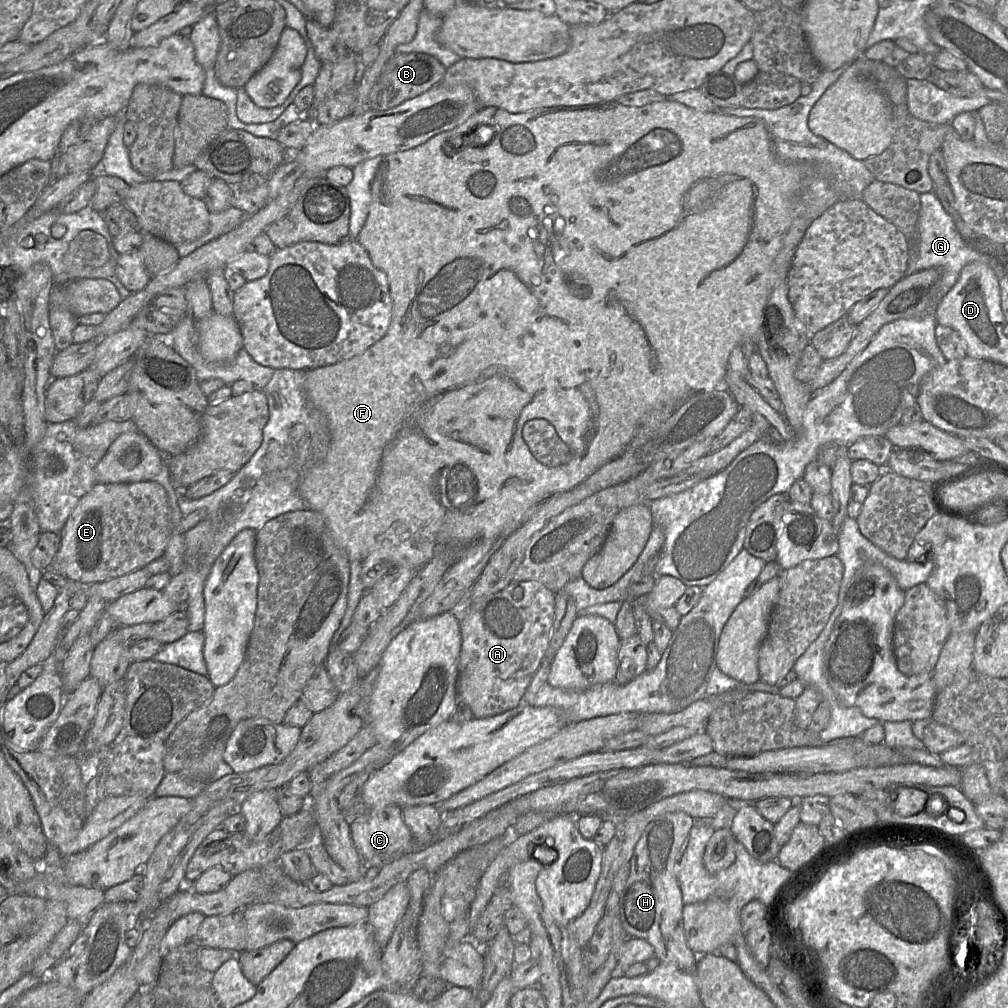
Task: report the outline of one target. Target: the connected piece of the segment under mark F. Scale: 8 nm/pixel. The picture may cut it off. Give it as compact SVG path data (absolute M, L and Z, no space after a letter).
M665 99L665 100L662 100L662 101L657 101L657 102L652 102L652 103L649 103L649 104L647 104L647 105L644 105L644 106L641 106L641 107L635 107L635 106L625 106L625 105L621 105L621 104L619 104L619 103L618 103L618 102L617 102L617 101L611 101L611 102L606 102L606 103L598 103L598 104L587 104L587 105L573 105L573 106L553 106L553 107L545 107L545 108L540 108L540 109L535 109L535 110L531 110L531 111L528 111L528 112L523 112L523 113L510 113L510 112L508 112L508 111L506 111L506 110L504 110L504 109L501 109L501 108L498 108L498 107L494 107L494 106L490 106L490 107L486 107L486 108L482 108L482 109L480 109L480 110L478 110L478 111L477 111L477 112L476 112L476 113L474 113L474 114L473 114L473 115L472 115L472 116L470 116L470 117L469 117L469 118L468 118L468 119L467 119L467 120L466 120L466 121L465 121L465 122L463 122L463 123L462 123L462 124L460 124L460 125L458 125L458 126L457 126L457 127L455 127L455 128L453 128L453 129L451 129L451 130L448 130L448 131L444 131L444 132L441 132L441 133L439 133L439 134L437 134L437 135L435 135L435 136L433 136L433 137L431 137L431 138L430 138L430 139L429 139L429 140L427 140L427 141L426 141L426 142L424 142L424 143L423 143L423 144L421 144L421 145L418 145L418 146L416 146L416 147L414 147L414 148L411 148L411 149L408 149L408 150L404 150L404 151L399 151L399 152L395 152L395 153L392 153L392 154L389 154L389 155L387 155L387 156L385 156L385 157L384 157L384 159L383 159L383 161L382 161L382 162L381 162L381 164L380 164L380 166L379 166L379 167L378 167L378 169L377 169L377 172L376 172L376 174L375 174L375 177L374 177L374 179L373 179L373 181L372 181L372 183L371 183L371 203L370 203L370 208L369 208L369 213L368 213L368 216L367 216L367 218L366 218L366 221L365 221L365 223L364 223L364 225L363 225L363 227L362 227L362 229L361 229L361 231L360 231L360 233L359 233L359 235L358 235L358 238L357 238L357 241L358 241L358 243L360 243L360 244L361 244L361 245L362 245L362 246L363 246L363 247L364 247L364 248L365 248L365 249L366 249L366 251L367 251L367 253L368 253L368 255L369 255L369 257L370 257L370 259L371 259L371 262L372 262L372 264L373 264L373 265L374 265L374 266L375 266L375 267L376 267L376 268L378 268L378 269L380 269L380 270L382 270L382 271L383 271L383 272L384 272L384 273L385 273L385 274L386 274L386 275L387 275L387 277L388 277L388 282L389 282L389 291L390 291L390 296L391 296L391 299L392 299L392 319L391 319L391 323L390 323L390 325L389 325L389 328L388 328L388 330L387 330L387 332L386 332L386 334L385 334L385 335L384 335L384 336L383 336L383 337L382 337L382 338L381 338L381 339L379 339L379 340L378 340L378 341L376 341L376 342L375 342L375 343L373 343L373 344L372 344L372 345L371 345L371 346L369 346L369 347L368 347L368 348L367 348L367 349L366 349L366 350L365 350L365 351L363 351L363 352L362 352L362 353L360 353L360 354L358 354L358 355L356 355L356 356L353 356L353 357L351 357L351 358L349 358L349 359L345 359L345 360L341 360L341 361L339 361L339 362L336 362L336 363L334 363L334 364L329 364L329 365L327 365L327 366L323 366L323 367L319 367L319 368L312 368L312 369L310 369L310 370L306 370L306 373L305 373L305 380L304 380L304 390L305 390L305 393L306 393L306 396L307 396L307 399L308 399L308 401L309 401L309 402L310 402L310 404L311 404L311 405L312 405L312 406L313 406L313 407L314 407L314 408L315 408L315 409L317 409L317 410L318 410L318 411L319 411L319 412L320 412L320 413L321 413L321 414L322 414L322 415L323 415L323 417L324 417L324 419L325 419L325 421L326 421L326 424L327 424L327 427L328 427L328 430L329 430L329 447L328 447L328 451L327 451L327 453L326 453L326 455L325 455L325 457L324 457L324 459L323 459L323 460L321 460L321 461L320 461L320 462L319 462L319 463L315 463L315 464L314 464L314 465L313 465L313 466L312 466L312 467L310 467L310 468L309 468L309 469L307 469L307 470L306 470L306 473L305 473L305 474L304 474L304 475L303 475L303 476L302 476L302 477L301 477L301 481L300 481L300 483L299 483L299 488L298 488L298 489L299 489L299 494L300 494L300 495L301 495L301 497L302 497L302 498L303 498L303 499L304 499L304 500L305 500L305 502L306 502L306 503L307 503L307 506L308 506L308 508L309 508L309 509L312 509L312 510L315 510L315 511L317 511L317 512L319 512L319 513L320 513L320 514L322 514L322 516L323 516L323 517L324 517L324 519L325 519L325 521L326 521L326 524L327 524L327 527L328 527L328 529L329 529L329 532L330 532L330 534L331 534L331 536L332 536L332 538L333 538L333 539L334 539L334 540L335 540L335 541L336 541L336 543L337 543L337 544L338 544L338 545L339 545L339 546L340 546L340 547L341 547L341 548L342 548L342 549L343 549L343 550L344 550L344 551L345 551L345 552L346 552L346 554L347 554L347 556L348 556L348 557L349 557L349 559L361 559L361 560L363 560L363 559L364 559L364 558L365 558L365 557L367 557L367 555L368 555L368 554L370 554L370 553L371 553L371 552L379 552L379 553L380 553L380 554L381 554L381 555L382 555L382 556L383 556L383 557L384 557L384 558L386 558L386 559L387 559L387 560L389 560L389 561L390 561L390 562L392 562L392 563L393 563L393 564L394 564L394 567L408 567L408 568L413 568L413 569L420 569L420 568L422 568L422 567L423 567L423 566L425 566L425 565L426 565L426 564L427 564L427 563L429 563L429 562L430 562L430 561L431 561L431 560L432 560L432 559L433 559L433 558L434 558L434 556L435 556L435 555L436 555L436 554L437 554L437 553L439 553L439 552L450 552L450 553L451 553L451 554L452 554L452 557L453 557L453 563L454 563L454 562L455 562L455 561L456 561L456 560L457 560L457 559L458 559L458 558L459 558L459 557L460 557L460 556L461 556L461 554L462 554L462 553L463 553L463 552L464 552L464 551L466 551L466 550L467 550L467 549L468 549L468 548L469 548L469 547L471 547L471 546L472 546L472 545L474 545L474 544L476 544L476 543L478 543L478 542L480 542L480 541L484 541L484 540L490 540L490 539L499 539L499 538L506 538L506 537L508 537L508 536L509 536L509 535L511 535L511 534L512 534L512 533L514 533L514 532L515 532L515 531L516 531L516 530L517 530L517 529L518 529L518 528L519 528L519 527L520 527L520 526L521 526L521 525L522 525L522 524L523 524L523 523L524 523L524 522L525 522L525 521L526 521L526 520L528 520L528 519L529 519L529 518L530 518L530 516L531 516L531 515L532 515L532 514L533 514L533 513L534 513L534 512L533 512L533 509L534 509L534 508L535 508L535 507L536 507L536 506L538 506L538 505L539 505L539 504L540 504L540 503L541 503L541 502L543 502L543 501L544 501L544 500L546 500L546 499L548 499L548 498L549 498L549 497L550 497L550 496L552 496L552 495L554 495L554 494L556 494L556 493L561 493L561 492L564 492L564 491L567 491L567 490L569 490L569 489L571 489L571 488L573 488L573 487L575 487L575 486L576 486L576 485L578 485L578 484L580 484L580 483L582 483L582 482L583 482L583 481L585 481L585 480L586 480L586 479L587 479L587 478L588 478L588 477L590 477L590 476L591 476L591 475L592 475L592 474L594 474L594 473L595 473L595 472L596 472L596 471L597 471L597 470L598 470L598 469L599 469L599 468L600 468L600 467L602 467L602 466L603 466L603 465L605 465L605 464L607 464L607 463L608 463L608 462L610 462L610 461L612 461L612 460L613 460L613 459L615 459L615 458L617 458L617 457L618 457L618 456L620 456L620 455L621 455L621 454L622 454L622 453L623 453L623 451L624 451L624 450L625 450L625 449L626 449L626 448L627 448L627 447L628 447L628 446L629 446L629 444L630 444L630 443L631 443L631 442L632 442L632 440L633 440L633 439L634 439L634 436L635 436L635 434L636 434L636 431L637 431L637 429L638 429L638 428L639 428L639 426L640 426L640 423L641 423L641 419L642 419L642 418L643 418L643 417L644 417L644 416L645 416L645 415L646 415L646 414L647 414L647 413L649 413L649 412L650 412L650 411L653 411L653 410L675 410L675 409L676 409L676 408L678 408L678 407L679 407L679 406L680 406L680 405L682 405L682 404L683 404L683 403L684 403L684 402L686 402L686 401L687 401L687 400L688 400L688 399L689 399L689 398L691 398L691 397L692 397L692 396L694 396L694 395L696 395L696 394L698 394L698 393L701 393L701 392L710 392L710 391L714 391L714 390L719 390L719 389L721 389L721 387L725 387L725 379L726 379L726 375L727 375L727 372L728 372L728 360L729 360L729 356L730 356L730 354L731 354L731 352L732 352L732 350L733 350L733 349L734 349L734 348L735 348L735 347L736 347L736 346L737 346L737 345L739 345L739 344L742 344L742 343L746 343L746 342L753 342L753 343L755 343L755 344L756 344L756 350L757 350L757 339L758 339L758 333L759 333L759 331L760 331L760 329L761 329L761 326L762 326L762 324L763 324L763 320L764 320L764 311L765 311L765 307L766 307L766 305L767 305L767 302L768 302L768 299L769 299L769 296L770 296L770 294L771 294L771 292L772 292L772 290L773 290L773 289L774 289L774 287L775 287L775 286L776 286L776 284L778 284L778 283L779 283L779 282L780 282L780 281L781 281L781 280L782 280L782 279L784 279L784 278L785 278L785 279L787 279L787 275L788 275L788 272L789 272L789 270L790 270L790 267L791 267L791 264L792 264L792 260L793 260L793 257L794 257L794 254L795 254L795 252L794 252L794 250L787 250L787 248L786 248L786 247L784 247L784 245L783 245L783 241L784 241L784 237L785 237L785 234L786 234L786 233L787 233L787 231L788 231L788 229L789 229L789 228L790 228L790 226L791 226L791 225L792 225L792 223L793 223L793 221L794 221L794 220L795 220L795 219L796 219L796 218L804 218L804 219L807 219L807 220L808 220L808 221L810 221L810 223L812 223L812 222L813 222L813 221L814 221L814 220L815 220L815 219L817 219L817 218L818 218L818 217L819 217L819 216L821 216L821 215L822 215L822 214L823 214L823 213L824 213L824 212L825 212L825 211L826 211L826 210L827 210L827 209L828 209L828 208L829 208L829 207L831 207L831 206L832 206L832 205L833 205L833 204L835 204L835 203L836 203L836 202L837 202L837 201L839 201L839 200L841 200L841 199L850 199L850 198L860 198L860 199L861 199L861 194L860 194L860 195L853 195L853 187L852 187L852 185L851 185L851 183L850 183L850 182L851 182L851 180L852 180L852 179L853 179L853 178L849 178L849 177L845 177L845 176L844 176L844 175L843 175L843 174L842 174L842 173L840 173L840 172L839 172L839 170L838 170L838 169L835 169L835 168L833 168L833 167L832 167L832 166L829 166L829 165L826 165L826 164L815 164L815 163L806 163L806 162L789 162L789 161L783 161L783 160L781 160L781 159L780 159L780 158L779 158L779 157L778 157L778 156L777 156L777 154L776 154L776 153L775 153L775 151L774 151L774 149L773 149L773 145L772 145L772 141L771 141L771 137L770 137L770 134L769 134L769 131L768 131L768 129L767 129L767 127L766 127L766 125L765 125L765 123L764 123L764 122L763 122L763 121L762 121L762 120L761 120L761 119L758 119L758 118L755 118L755 117L737 117L737 116L730 116L730 115L724 115L724 114L721 114L721 113L716 113L716 112L701 112L701 111L697 111L697 110L694 110L694 109L692 109L692 108L690 108L690 107L688 107L688 106L686 106L686 105L684 105L684 104L682 104L682 103L679 103L679 102L676 102L676 101L671 101L671 100L667 100L667 99Z

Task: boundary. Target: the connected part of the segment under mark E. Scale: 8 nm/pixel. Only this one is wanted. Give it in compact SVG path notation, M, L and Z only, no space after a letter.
M159 483L96 484L69 515L60 533L60 547L43 570L59 573L81 586L123 576L163 556L175 528L167 493Z

